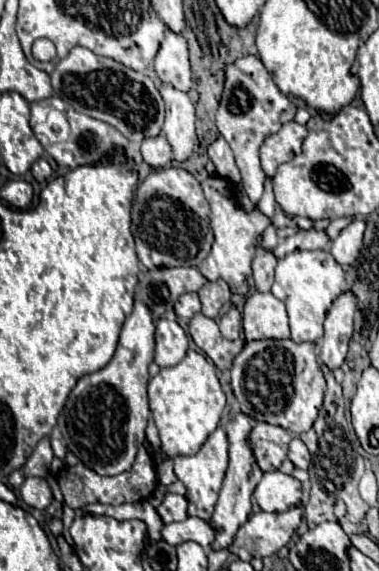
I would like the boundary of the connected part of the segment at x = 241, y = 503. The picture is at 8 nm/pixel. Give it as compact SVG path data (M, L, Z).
M241 413L225 429L227 437L229 437L229 469L227 469L227 475L225 475L225 481L223 481L223 487L221 487L221 493L219 493L219 501L215 505L215 513L209 521L209 525L213 527L213 533L215 533L215 541L211 543L213 549L227 549L231 545L237 529L251 515L251 495L253 495L253 489L263 475L261 469L255 463L255 457L253 457L249 445L247 445L247 437L249 437L249 431L253 429L253 425L255 425L255 421Z

